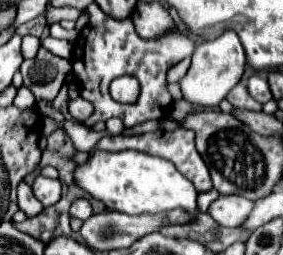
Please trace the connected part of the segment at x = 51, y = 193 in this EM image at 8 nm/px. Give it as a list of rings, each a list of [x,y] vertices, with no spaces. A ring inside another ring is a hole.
[[[37,176],[35,184],[33,184],[33,192],[37,196],[37,200],[47,208],[53,206],[55,202],[59,202],[61,198],[61,182],[59,180],[51,180],[45,176]]]

